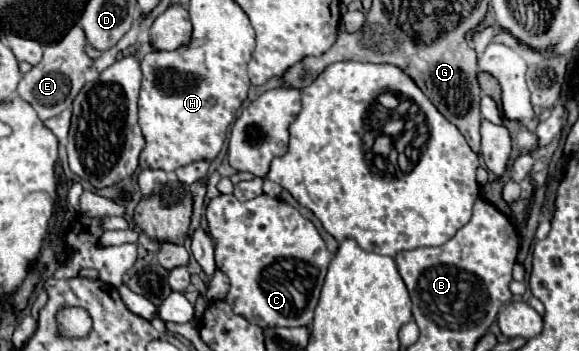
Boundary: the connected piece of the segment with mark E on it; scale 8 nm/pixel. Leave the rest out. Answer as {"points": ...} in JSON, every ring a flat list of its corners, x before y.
{"points":[[76,24,60,42,48,44,44,48,44,56,40,60,40,64,36,64,30,72,24,74,24,78,18,84,18,94,32,104,32,108,38,112,40,120,48,120,56,114,60,114,62,110,72,106,72,100,76,98,76,94,82,90,82,86,86,84,86,70,94,64,94,60,86,54,86,36,84,30]]}

